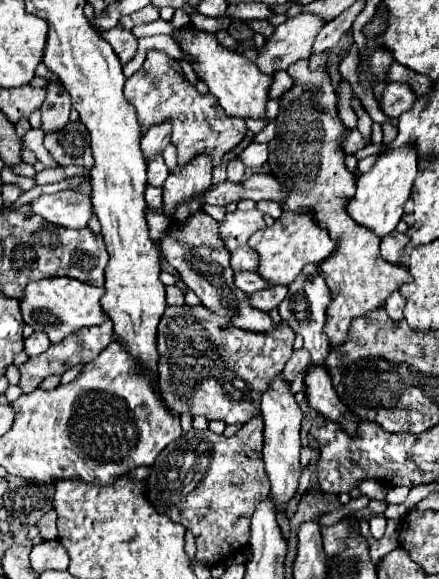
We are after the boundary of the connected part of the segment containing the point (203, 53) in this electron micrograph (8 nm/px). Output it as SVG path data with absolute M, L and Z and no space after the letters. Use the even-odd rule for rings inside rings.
M200 31L196 35L184 33L178 37L178 43L184 49L184 53L190 55L196 75L208 85L210 93L218 97L220 107L226 111L226 115L242 117L242 119L266 119L266 103L270 99L268 95L270 95L272 77L262 75L256 63L252 63L240 53L232 53L224 49L216 41L214 33L206 33L206 31Z

